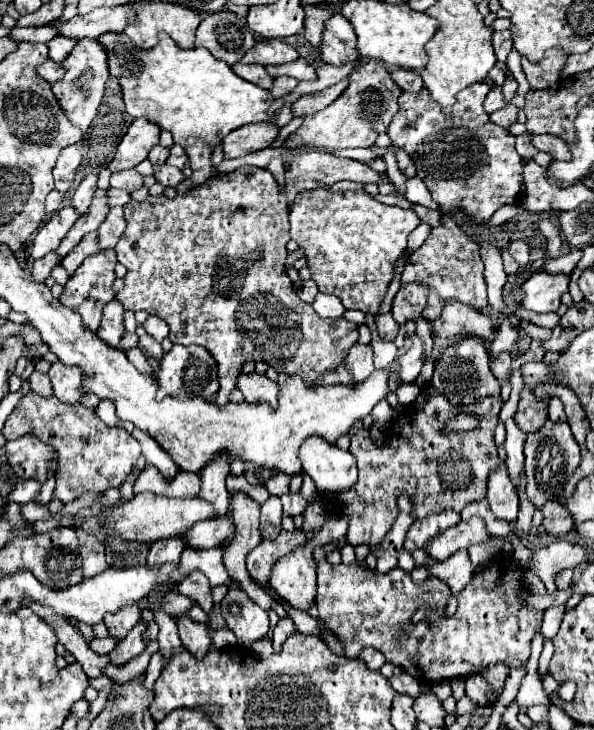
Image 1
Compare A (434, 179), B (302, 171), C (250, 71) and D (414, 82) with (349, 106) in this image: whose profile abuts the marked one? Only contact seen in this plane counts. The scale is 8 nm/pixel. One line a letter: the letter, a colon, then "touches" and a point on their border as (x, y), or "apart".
A: touches (397, 112)
B: touches (294, 159)
C: apart
D: touches (395, 82)

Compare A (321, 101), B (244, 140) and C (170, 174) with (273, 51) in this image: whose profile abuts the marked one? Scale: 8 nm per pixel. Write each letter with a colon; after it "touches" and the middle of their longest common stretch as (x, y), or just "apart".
A: apart
B: apart
C: apart

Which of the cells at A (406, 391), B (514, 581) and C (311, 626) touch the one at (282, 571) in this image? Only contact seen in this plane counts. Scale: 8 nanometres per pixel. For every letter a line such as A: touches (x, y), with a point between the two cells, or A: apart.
A: apart
B: touches (316, 582)
C: touches (294, 607)

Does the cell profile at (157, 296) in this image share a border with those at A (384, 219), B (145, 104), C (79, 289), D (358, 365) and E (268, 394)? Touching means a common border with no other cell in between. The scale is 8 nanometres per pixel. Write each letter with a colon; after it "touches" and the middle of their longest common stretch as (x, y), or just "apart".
A: touches (290, 224)
B: touches (202, 182)
C: touches (116, 255)
D: touches (348, 351)
E: touches (237, 378)

